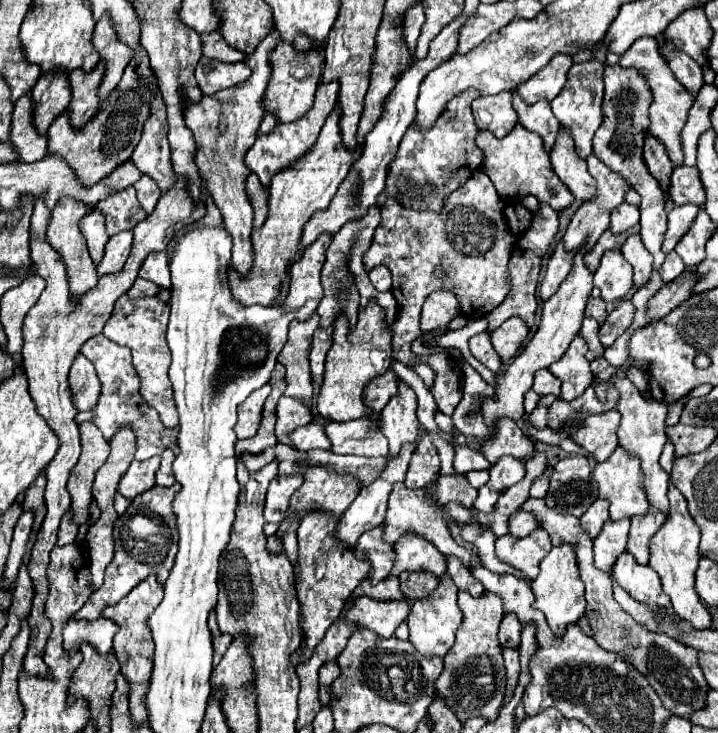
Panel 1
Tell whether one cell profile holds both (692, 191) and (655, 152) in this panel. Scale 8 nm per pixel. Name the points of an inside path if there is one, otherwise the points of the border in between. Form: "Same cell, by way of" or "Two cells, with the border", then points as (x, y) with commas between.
Two cells, with the border (666, 192), (669, 189), (670, 177), (673, 171), (673, 166)

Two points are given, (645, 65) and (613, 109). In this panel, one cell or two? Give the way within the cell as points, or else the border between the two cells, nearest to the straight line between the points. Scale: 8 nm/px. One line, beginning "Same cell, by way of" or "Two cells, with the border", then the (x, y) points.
Two cells, with the border (618, 64), (620, 67), (635, 69), (646, 80), (650, 88), (653, 97), (652, 104), (648, 109), (650, 133)

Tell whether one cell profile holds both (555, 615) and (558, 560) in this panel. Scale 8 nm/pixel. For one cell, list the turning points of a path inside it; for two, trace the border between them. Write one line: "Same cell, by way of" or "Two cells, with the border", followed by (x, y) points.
Same cell, by way of (558, 587)

